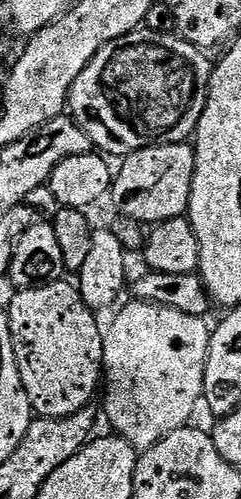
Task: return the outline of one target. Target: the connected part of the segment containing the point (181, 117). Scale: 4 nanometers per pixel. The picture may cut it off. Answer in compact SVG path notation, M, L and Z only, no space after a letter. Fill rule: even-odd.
M139 29L120 37L116 42L104 45L72 85L69 114L86 130L91 144L107 156L125 157L145 147L153 147L155 143L189 140L198 130L198 122L206 108L206 92L210 89L212 59L210 63L206 55L209 54L203 48L192 45L177 33Z

